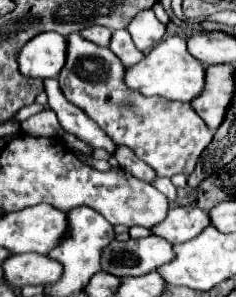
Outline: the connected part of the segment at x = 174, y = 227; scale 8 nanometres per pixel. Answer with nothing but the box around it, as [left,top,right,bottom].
[153,206,209,244]

